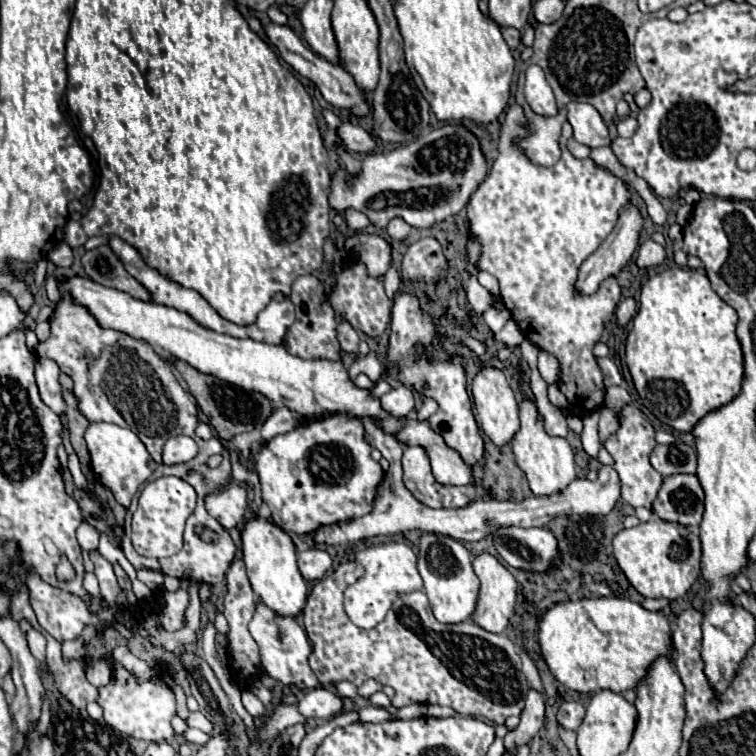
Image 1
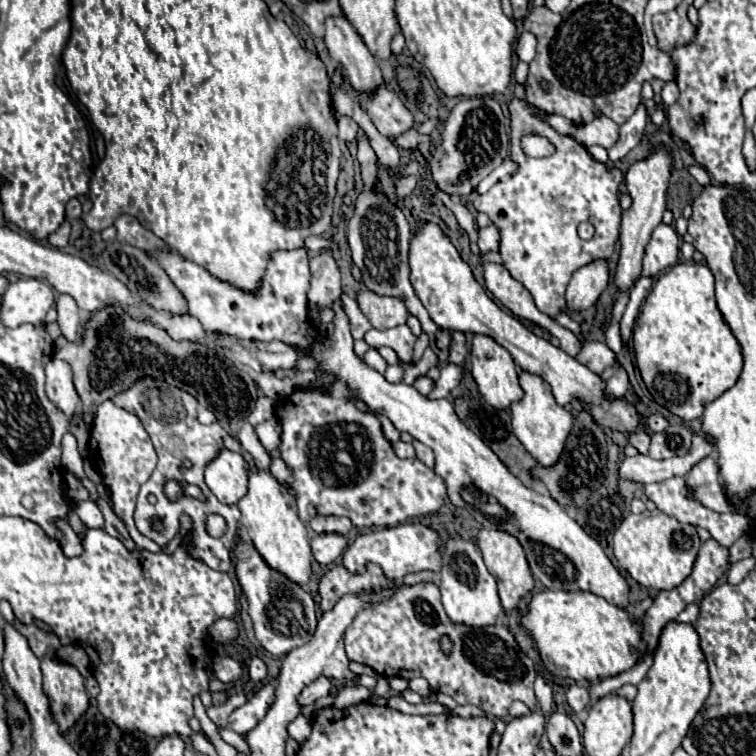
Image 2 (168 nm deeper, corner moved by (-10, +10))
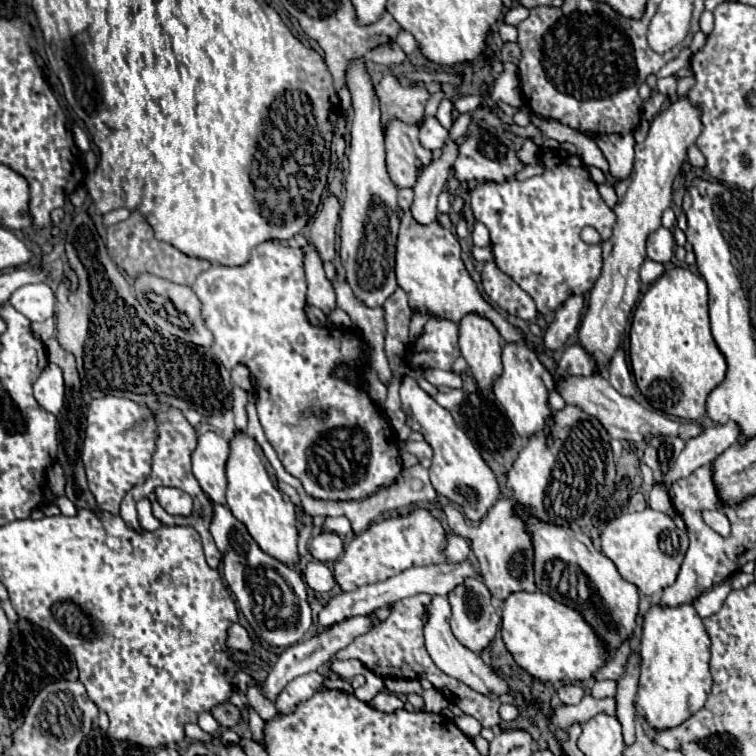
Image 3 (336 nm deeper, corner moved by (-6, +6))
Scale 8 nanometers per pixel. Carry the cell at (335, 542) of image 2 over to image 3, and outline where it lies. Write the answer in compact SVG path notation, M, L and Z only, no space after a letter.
M322 531L308 543L308 551L312 553L314 559L318 559L322 563L332 563L340 557L344 547L342 547L342 539L336 533Z

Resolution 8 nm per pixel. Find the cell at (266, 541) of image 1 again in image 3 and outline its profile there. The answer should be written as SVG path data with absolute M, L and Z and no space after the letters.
M236 433L234 439L230 441L226 477L228 477L228 489L226 489L228 509L238 521L246 525L248 533L258 543L258 547L288 567L298 565L300 553L298 553L298 529L296 529L294 505L276 487L272 465L264 457L260 445L254 439L250 439L246 433Z

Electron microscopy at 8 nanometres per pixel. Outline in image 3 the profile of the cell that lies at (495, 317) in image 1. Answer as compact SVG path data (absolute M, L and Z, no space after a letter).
M486 263L482 271L482 287L490 301L494 301L498 307L508 311L510 315L516 315L520 319L534 319L536 307L532 305L532 297L522 291L514 279L510 279L506 273L502 273L494 263Z

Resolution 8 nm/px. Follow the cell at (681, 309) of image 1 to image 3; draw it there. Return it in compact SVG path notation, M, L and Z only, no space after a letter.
M674 267L650 285L632 317L630 365L638 389L654 409L688 421L706 413L706 397L724 381L728 365L710 333L704 277Z

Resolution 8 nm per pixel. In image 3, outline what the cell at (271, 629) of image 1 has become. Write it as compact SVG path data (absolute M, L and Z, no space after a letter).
M214 503L214 511L216 515L210 525L210 533L224 557L224 579L236 595L238 607L248 619L250 627L270 647L286 649L300 643L312 627L312 611L306 601L306 583L302 575L266 555L250 537L246 527L232 517L228 507Z

